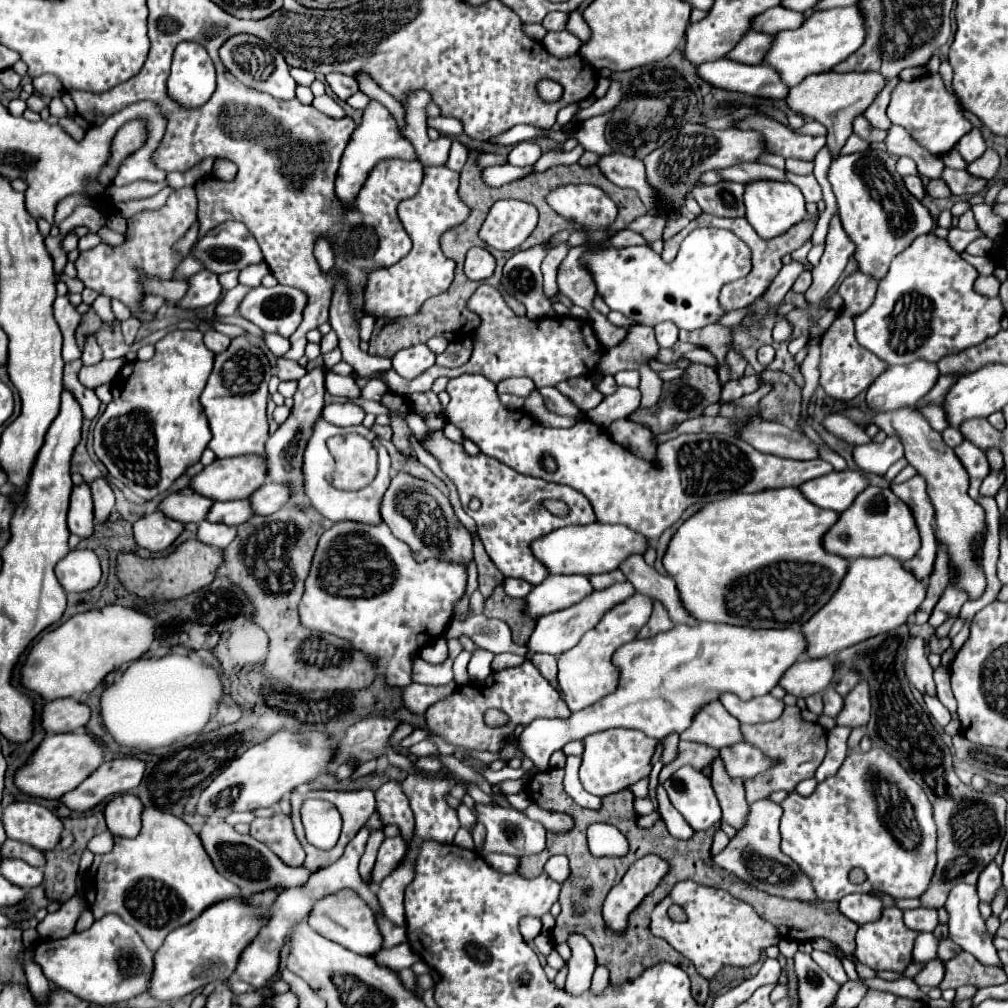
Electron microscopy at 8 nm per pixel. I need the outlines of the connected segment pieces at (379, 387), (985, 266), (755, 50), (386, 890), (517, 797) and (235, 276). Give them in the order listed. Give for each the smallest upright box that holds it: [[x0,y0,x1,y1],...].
[[361,380,389,402],[961,252,995,274],[725,30,771,64],[377,844,417,926],[507,790,531,811],[219,270,239,290]]

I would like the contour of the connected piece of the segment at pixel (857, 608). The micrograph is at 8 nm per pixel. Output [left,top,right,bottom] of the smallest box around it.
[801,556,925,660]

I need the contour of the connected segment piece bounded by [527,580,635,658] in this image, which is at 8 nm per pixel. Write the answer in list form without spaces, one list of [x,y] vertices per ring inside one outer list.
[[[625,580],[625,582],[613,584],[611,588],[595,590],[595,592],[591,592],[589,596],[585,596],[579,604],[573,604],[573,606],[569,606],[569,608],[565,608],[565,610],[553,612],[553,614],[549,614],[549,616],[541,616],[541,618],[537,620],[537,626],[535,626],[535,630],[533,630],[531,638],[529,638],[529,642],[527,642],[527,650],[529,650],[529,652],[527,652],[527,658],[531,658],[531,656],[537,654],[537,652],[547,652],[547,654],[559,656],[559,654],[563,654],[565,650],[573,648],[573,646],[581,640],[581,636],[583,636],[587,630],[591,630],[591,628],[599,622],[599,618],[601,618],[609,608],[613,608],[613,606],[619,604],[619,602],[623,602],[623,600],[629,598],[633,592],[635,592],[633,584],[629,584],[629,582]]]

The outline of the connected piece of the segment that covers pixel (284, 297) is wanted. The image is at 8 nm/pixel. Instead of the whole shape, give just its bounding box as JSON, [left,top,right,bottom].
[239,286,307,338]

